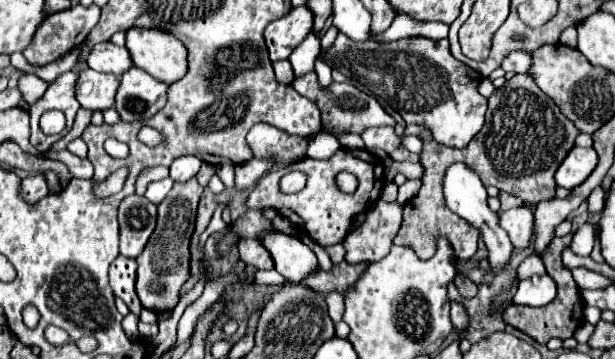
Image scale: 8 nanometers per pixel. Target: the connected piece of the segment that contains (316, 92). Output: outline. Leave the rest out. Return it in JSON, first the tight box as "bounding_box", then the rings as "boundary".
{"bounding_box":[292,72,394,136],"boundary":[[[308,72],[302,78],[296,78],[292,82],[292,86],[306,98],[312,98],[322,114],[322,130],[330,132],[332,136],[340,136],[340,134],[362,134],[368,128],[374,126],[394,126],[394,118],[390,114],[386,114],[386,110],[378,104],[378,100],[374,96],[368,96],[364,92],[360,92],[356,86],[352,86],[350,82],[332,82],[328,88],[322,88],[318,84],[318,76],[316,72]]]}

